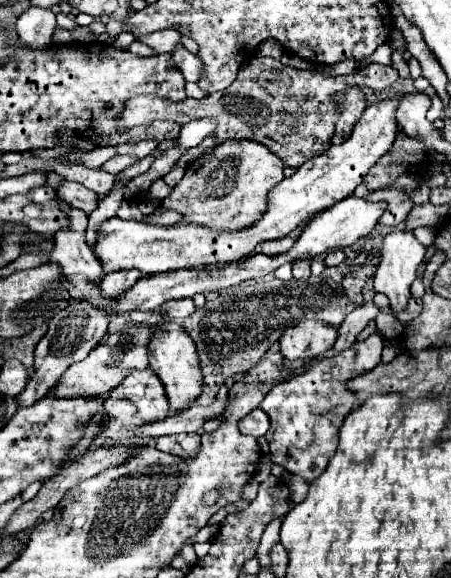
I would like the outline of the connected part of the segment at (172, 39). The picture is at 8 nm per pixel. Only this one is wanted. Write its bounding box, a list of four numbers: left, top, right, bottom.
[138,29,180,53]

